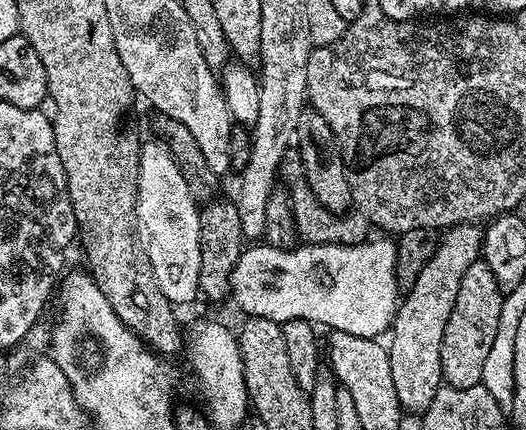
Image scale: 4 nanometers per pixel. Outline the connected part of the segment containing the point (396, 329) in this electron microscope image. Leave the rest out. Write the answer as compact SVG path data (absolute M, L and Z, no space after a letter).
M478 223L456 224L442 233L437 250L433 258L417 274L417 282L406 289L401 303L395 311L394 319L389 329L391 344L387 348L389 354L389 366L393 369L393 386L397 389L397 398L401 402L404 413L421 414L433 402L433 394L443 384L441 374L441 338L445 338L445 322L449 322L449 314L453 314L453 302L457 302L457 289L461 287L461 278L465 278L465 270L473 266L475 260L480 259L483 251L483 232Z

